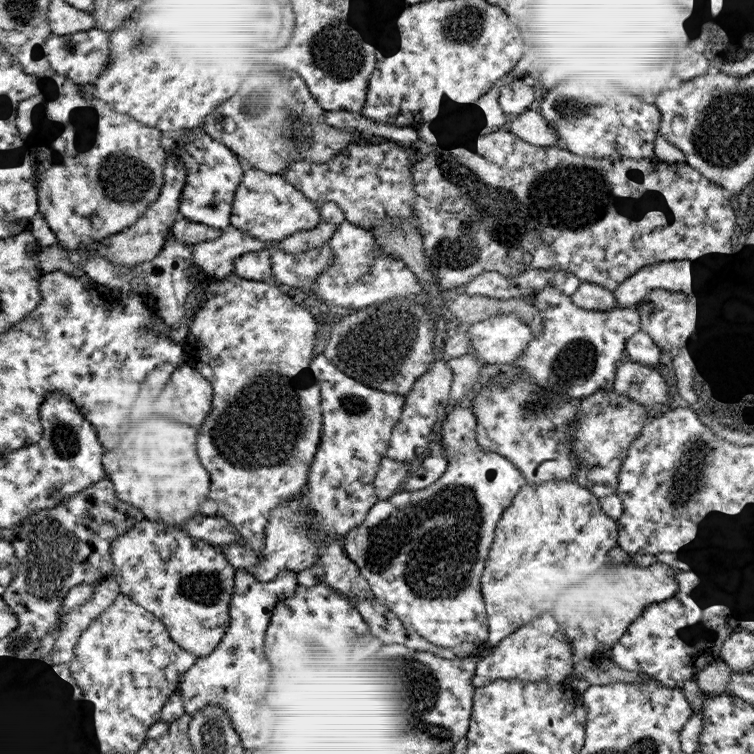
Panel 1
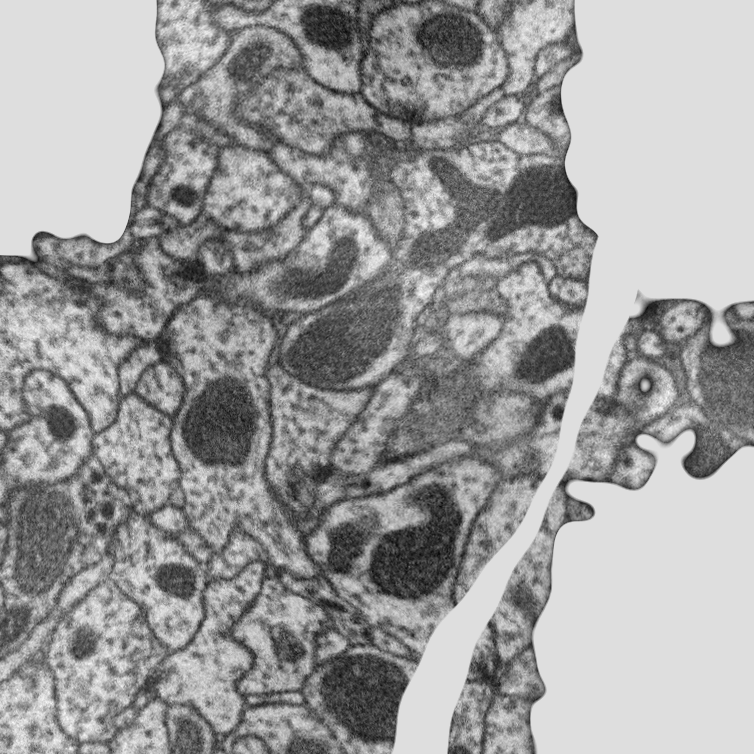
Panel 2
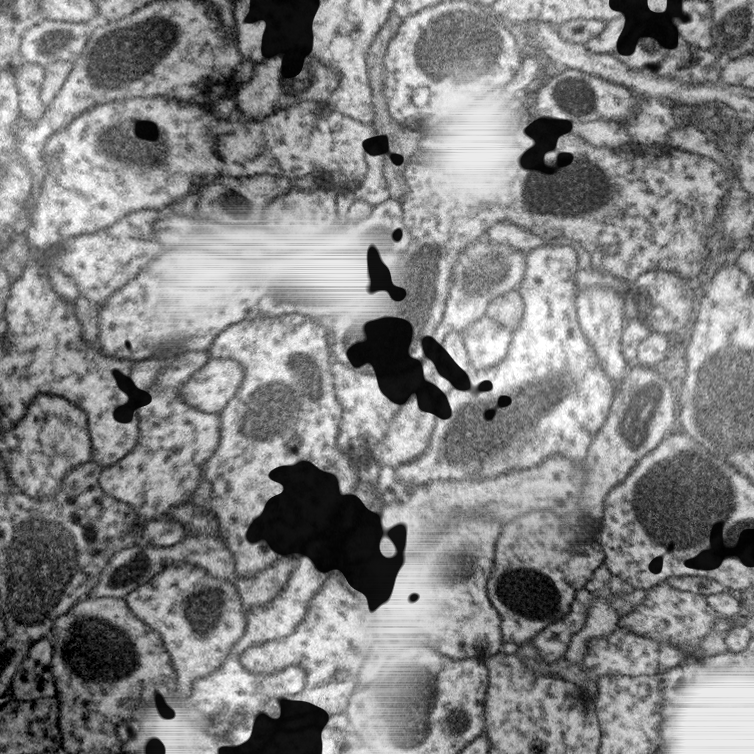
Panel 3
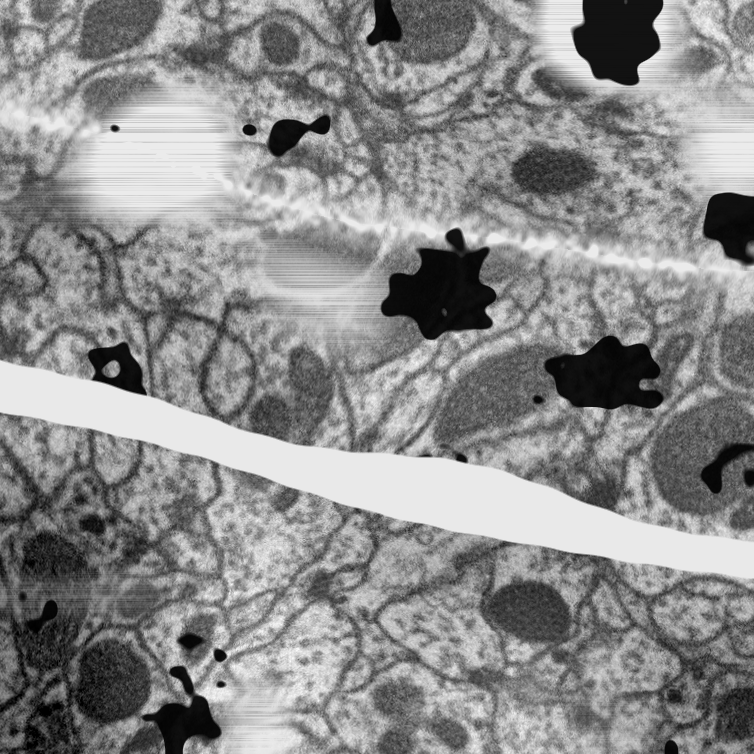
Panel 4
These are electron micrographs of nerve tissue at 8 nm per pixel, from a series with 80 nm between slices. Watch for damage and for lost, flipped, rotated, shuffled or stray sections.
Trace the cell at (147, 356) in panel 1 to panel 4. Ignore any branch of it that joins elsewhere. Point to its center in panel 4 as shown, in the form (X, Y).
(73, 292)

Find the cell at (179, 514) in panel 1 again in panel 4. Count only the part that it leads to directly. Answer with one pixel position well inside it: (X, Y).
(174, 478)

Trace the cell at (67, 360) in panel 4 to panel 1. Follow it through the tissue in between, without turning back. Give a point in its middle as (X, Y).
(68, 459)

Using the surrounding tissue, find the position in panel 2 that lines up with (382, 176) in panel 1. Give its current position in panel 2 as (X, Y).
(370, 166)

